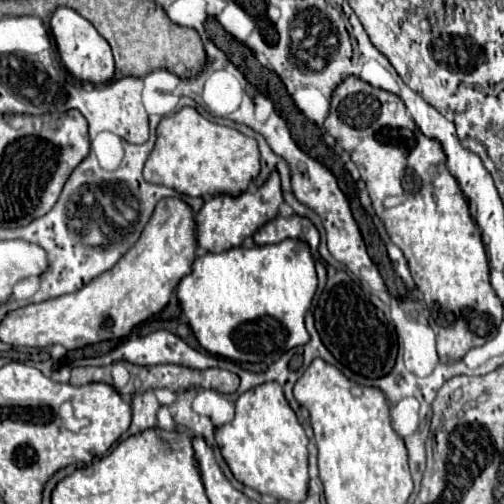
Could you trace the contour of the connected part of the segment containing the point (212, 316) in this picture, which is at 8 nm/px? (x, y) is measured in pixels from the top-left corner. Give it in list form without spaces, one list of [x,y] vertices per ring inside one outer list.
[[[285,239],[275,245],[255,245],[251,249],[235,247],[223,253],[205,253],[203,257],[197,257],[193,271],[177,285],[177,299],[181,311],[189,319],[189,327],[193,329],[197,341],[211,355],[225,357],[237,363],[263,361],[271,365],[285,351],[309,341],[303,317],[311,305],[315,289],[317,273],[307,243],[299,239]]]

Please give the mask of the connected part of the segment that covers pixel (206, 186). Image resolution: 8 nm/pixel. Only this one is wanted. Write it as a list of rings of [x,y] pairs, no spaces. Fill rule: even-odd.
[[[183,107],[175,115],[163,117],[157,127],[155,147],[145,163],[143,177],[147,183],[171,187],[189,197],[231,195],[247,191],[249,183],[259,175],[257,141],[237,129],[211,123],[193,107]]]

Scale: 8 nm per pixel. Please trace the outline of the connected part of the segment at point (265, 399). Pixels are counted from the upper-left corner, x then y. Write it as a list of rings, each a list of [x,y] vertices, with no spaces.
[[[263,383],[263,385],[257,385],[249,391],[245,391],[243,395],[239,395],[239,399],[235,401],[233,421],[217,427],[215,441],[217,441],[221,453],[237,481],[241,481],[243,485],[247,485],[263,495],[273,495],[275,499],[281,499],[281,501],[289,501],[289,503],[305,501],[307,481],[309,481],[309,475],[307,475],[307,443],[309,443],[309,439],[307,439],[297,415],[289,407],[279,383]]]

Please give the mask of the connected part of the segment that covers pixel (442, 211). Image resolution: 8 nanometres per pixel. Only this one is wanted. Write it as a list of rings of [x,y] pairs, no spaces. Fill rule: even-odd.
[[[347,77],[333,93],[331,109],[323,127],[349,153],[361,171],[361,179],[367,185],[377,217],[383,221],[391,241],[403,251],[415,285],[423,293],[423,301],[431,313],[429,325],[437,335],[437,353],[441,363],[459,361],[471,347],[483,345],[495,337],[503,321],[503,303],[495,291],[491,291],[489,263],[479,229],[469,215],[469,205],[463,191],[459,191],[457,179],[447,171],[445,155],[439,143],[427,139],[417,129],[397,95],[375,89],[359,77]],[[467,317],[473,319],[473,331],[469,329]]]

